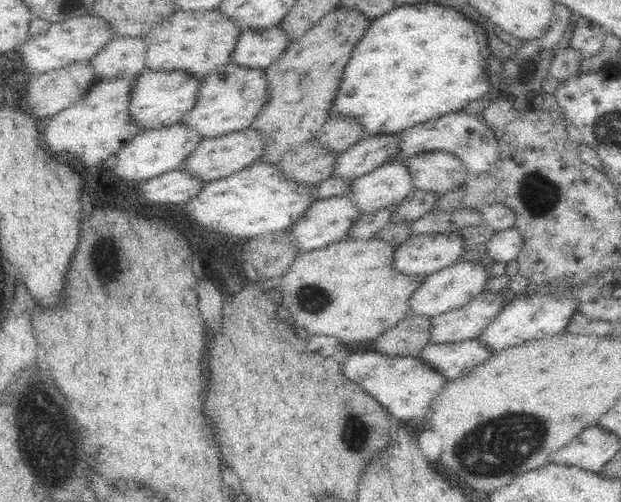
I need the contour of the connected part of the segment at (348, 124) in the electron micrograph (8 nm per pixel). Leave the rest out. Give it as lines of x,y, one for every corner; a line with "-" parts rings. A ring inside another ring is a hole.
335,115
314,133
312,140
316,140
328,150
340,153
366,136
362,129
358,121

